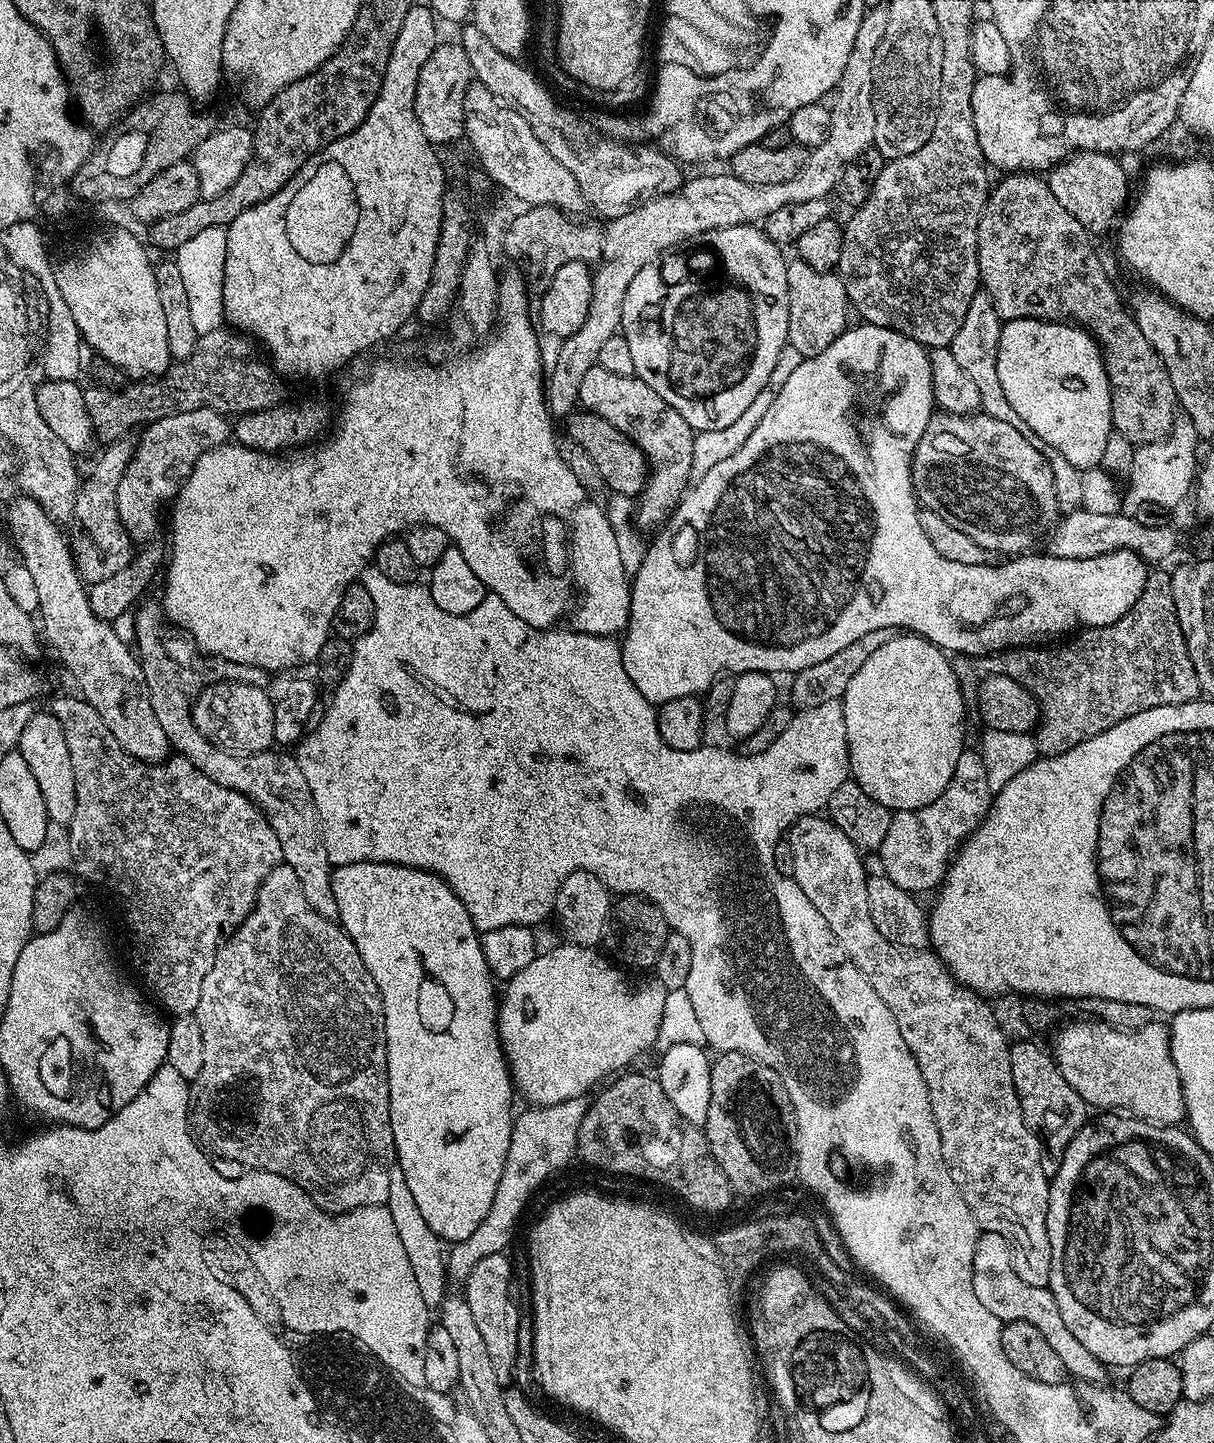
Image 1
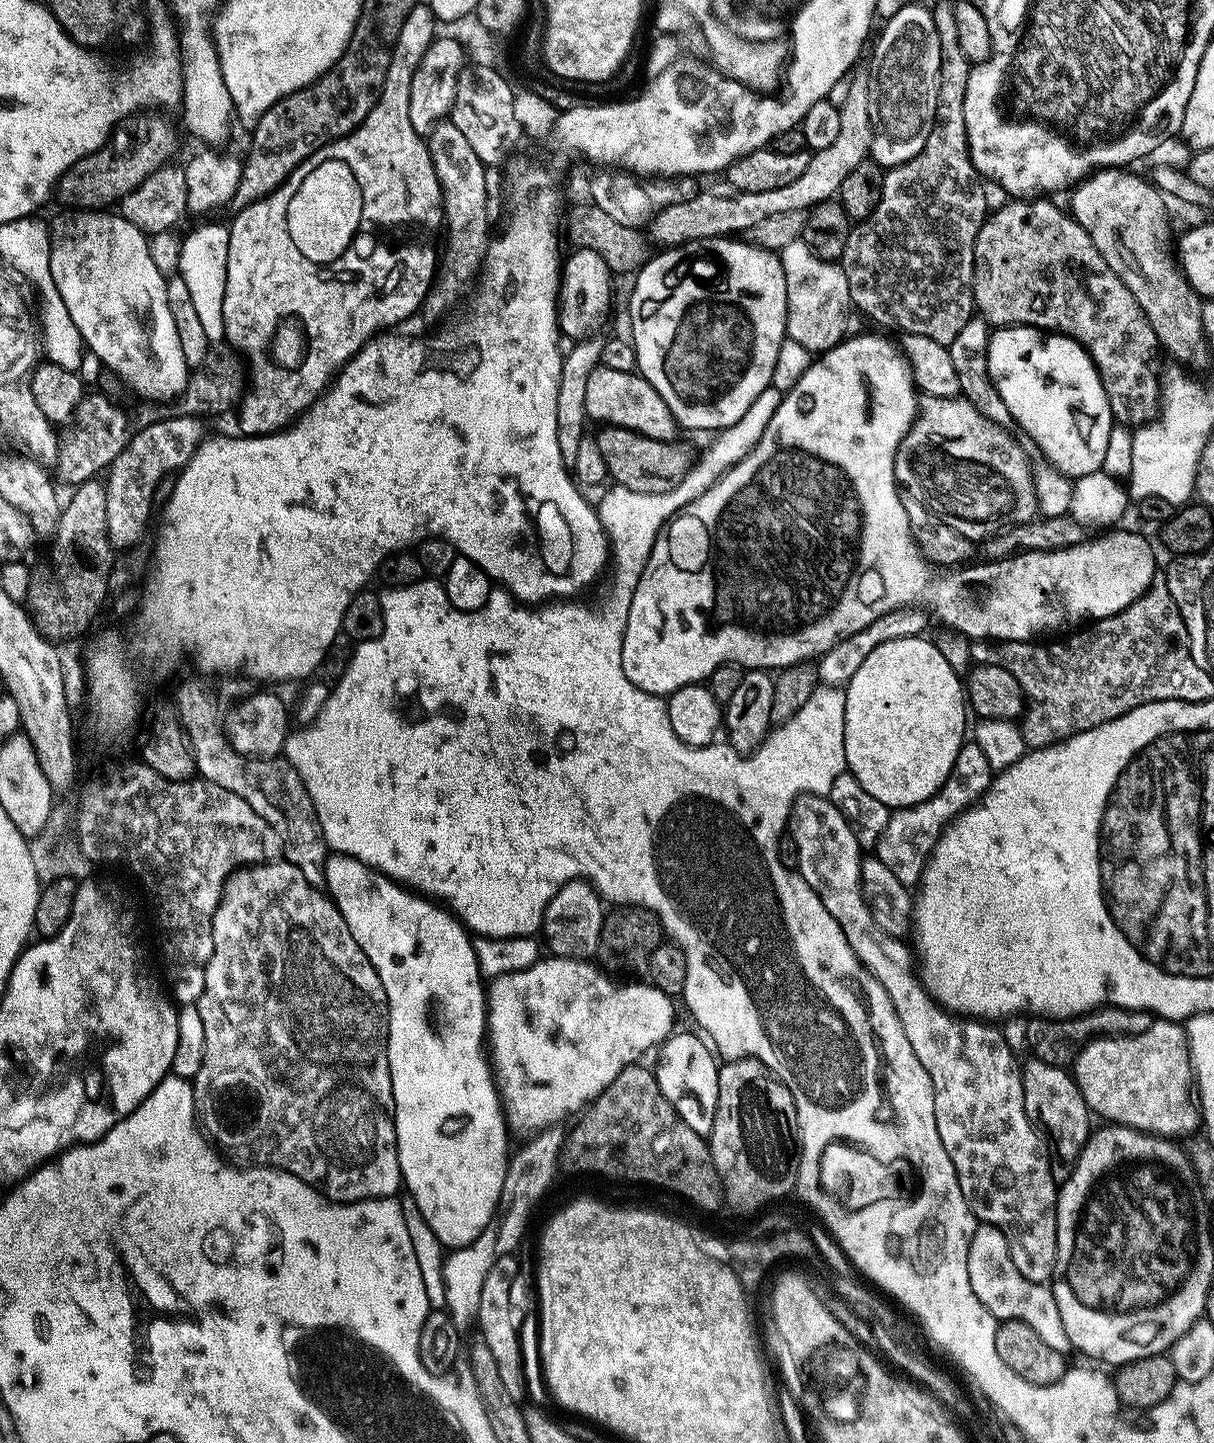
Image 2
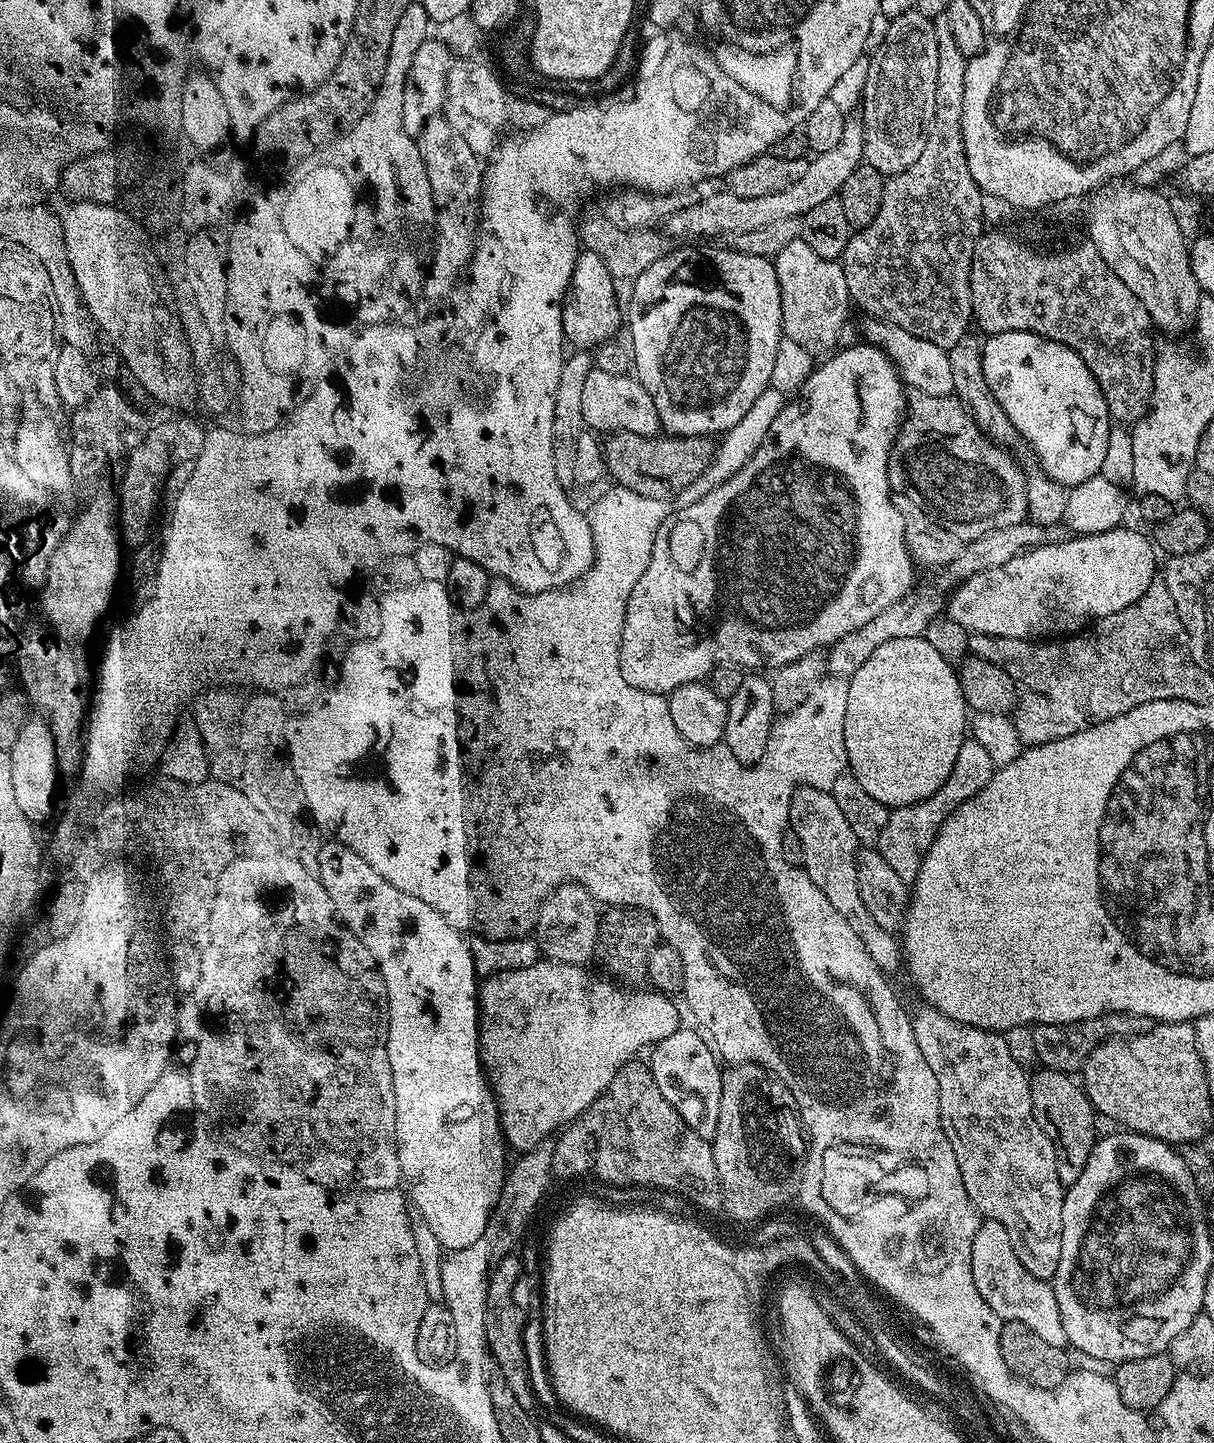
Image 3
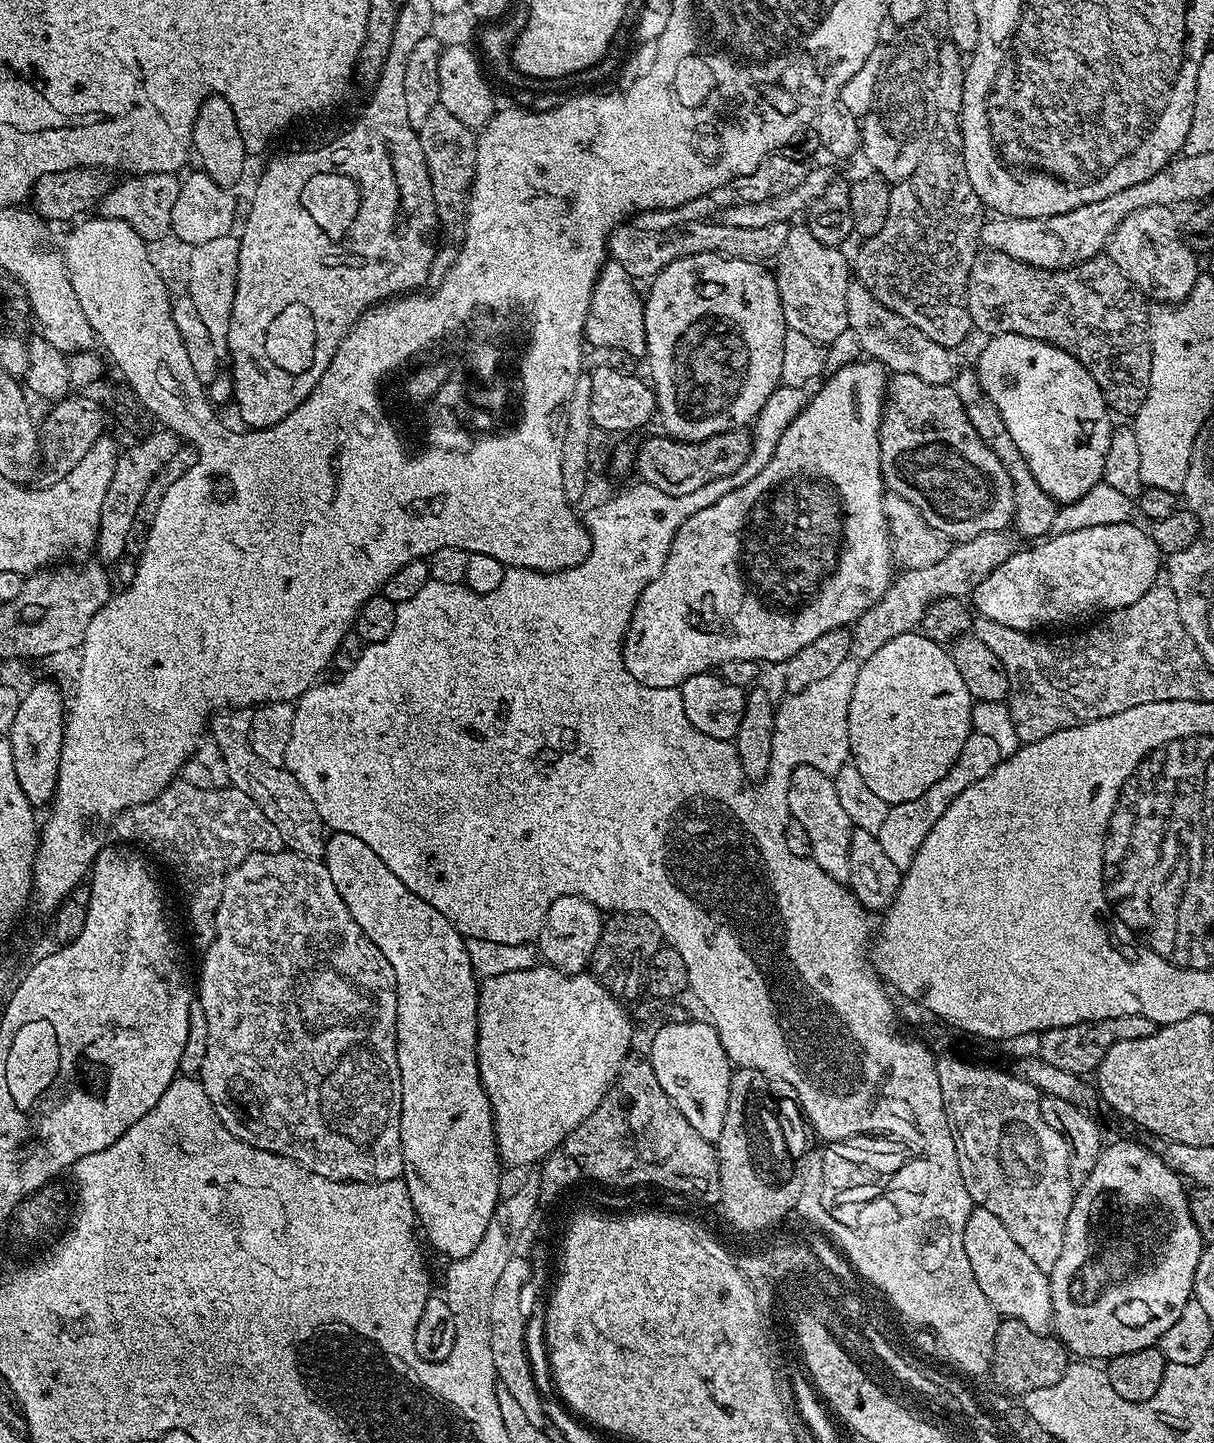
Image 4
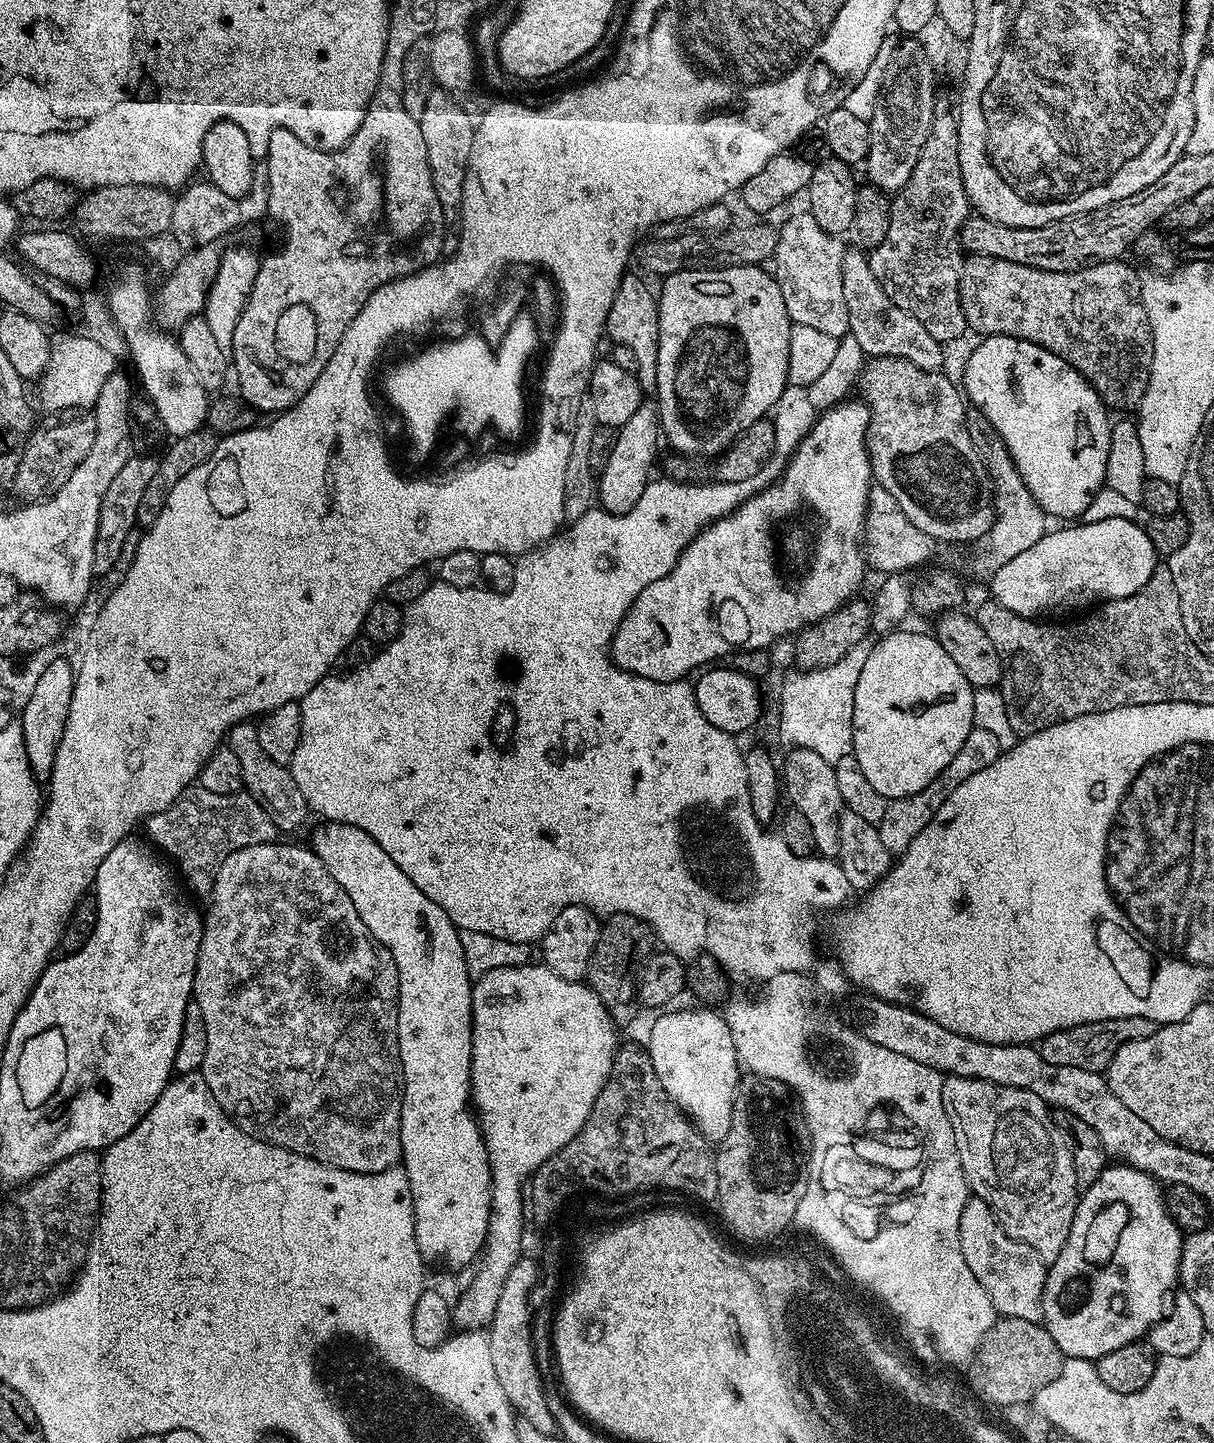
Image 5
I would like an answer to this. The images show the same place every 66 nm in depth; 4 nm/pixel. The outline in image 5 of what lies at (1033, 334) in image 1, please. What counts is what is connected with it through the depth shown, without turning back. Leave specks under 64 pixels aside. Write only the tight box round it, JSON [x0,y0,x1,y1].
[962,335,1112,517]

